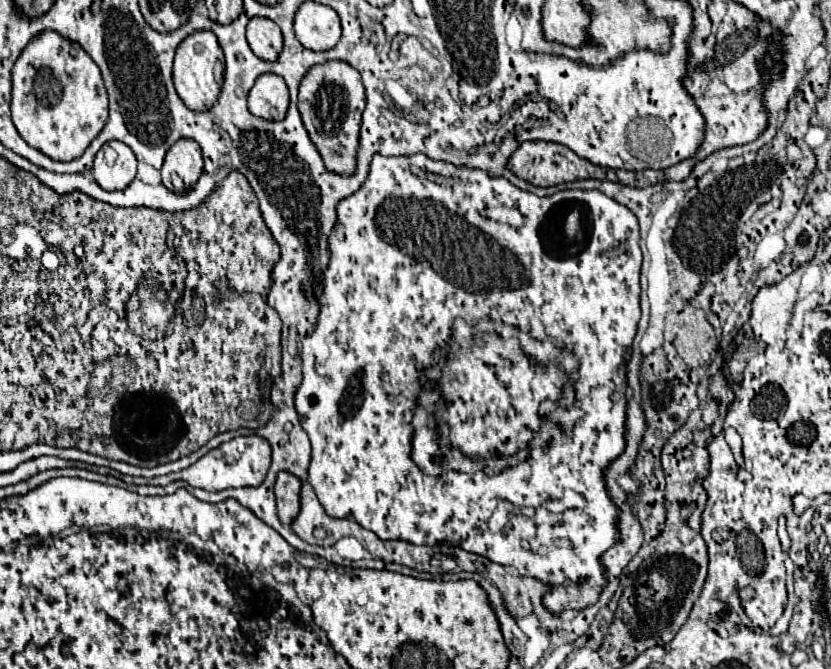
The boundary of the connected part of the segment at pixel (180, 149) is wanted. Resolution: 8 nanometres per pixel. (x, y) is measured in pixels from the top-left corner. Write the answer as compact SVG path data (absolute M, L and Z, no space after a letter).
M182 138L178 140L164 158L162 166L162 184L172 190L172 174L178 174L186 188L192 188L198 176L202 174L202 150L196 140Z

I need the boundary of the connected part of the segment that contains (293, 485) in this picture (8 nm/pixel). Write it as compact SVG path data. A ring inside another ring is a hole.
M280 472L274 490L276 490L278 518L284 526L290 526L300 512L300 480L288 472Z

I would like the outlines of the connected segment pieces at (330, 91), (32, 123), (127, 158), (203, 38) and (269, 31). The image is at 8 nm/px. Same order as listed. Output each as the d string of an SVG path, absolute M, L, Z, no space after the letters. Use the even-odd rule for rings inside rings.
M328 60L326 64L316 64L302 78L298 88L298 110L302 114L302 122L312 142L316 144L330 172L354 174L358 132L364 108L366 108L366 94L362 78L356 68L346 64L346 60Z
M54 30L40 32L12 68L12 122L20 136L52 160L68 162L88 148L108 120L108 94L86 50Z
M118 140L106 142L94 156L92 174L104 190L124 190L136 178L136 156Z
M198 30L186 36L182 44L178 44L174 56L174 86L190 110L208 110L216 102L222 86L222 68L224 54L214 32Z
M250 18L246 26L246 40L252 52L264 60L276 60L282 50L282 32L270 18Z

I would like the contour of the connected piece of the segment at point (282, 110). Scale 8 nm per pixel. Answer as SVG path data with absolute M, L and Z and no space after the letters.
M262 74L248 92L248 110L266 120L282 120L288 112L288 86L276 74Z

